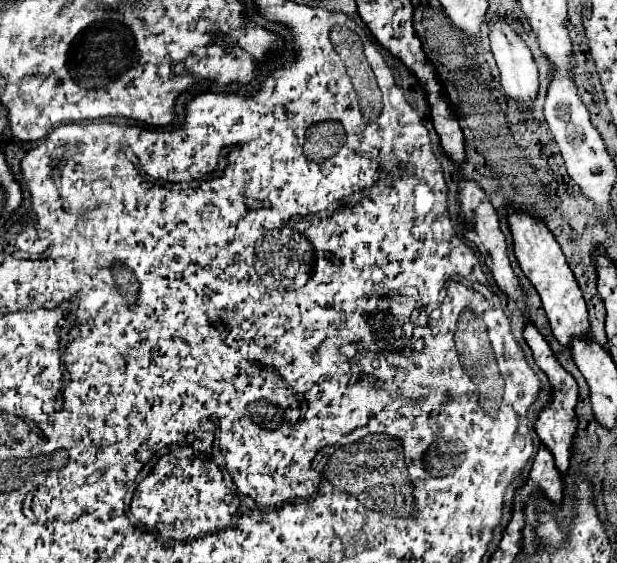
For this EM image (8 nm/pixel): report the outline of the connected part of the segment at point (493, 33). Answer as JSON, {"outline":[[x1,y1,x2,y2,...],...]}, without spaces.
{"outline":[[491,17,487,19,487,27,489,27,489,43,491,43,491,53,497,61,499,73,501,73,501,87,505,89,505,93,523,103,523,105,533,105,535,97,537,97,537,65,533,61,533,55,529,51,529,47,525,45,525,41,515,33,515,29,503,21,503,17]]}

